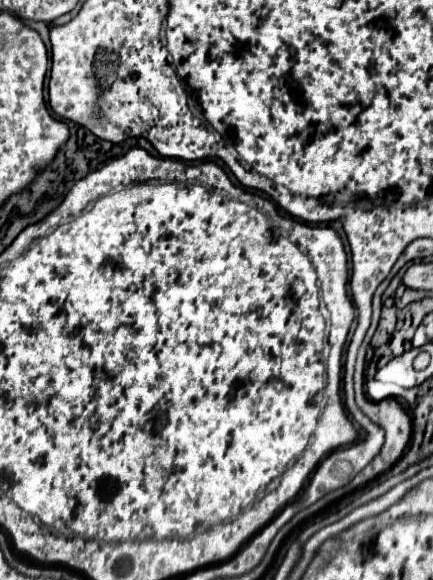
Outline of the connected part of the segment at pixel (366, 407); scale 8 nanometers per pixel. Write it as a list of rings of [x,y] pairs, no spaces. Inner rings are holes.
[[[358,369],[358,373],[356,373],[356,377],[354,377],[354,389],[356,389],[356,405],[360,407],[360,411],[362,411],[364,415],[370,417],[372,423],[376,423],[376,425],[380,425],[380,427],[384,429],[386,441],[384,441],[380,453],[376,455],[376,459],[372,459],[370,465],[364,467],[364,469],[362,469],[362,471],[344,487],[344,491],[354,491],[356,487],[360,487],[360,485],[372,481],[374,477],[378,477],[380,473],[384,473],[386,469],[390,469],[390,467],[400,459],[402,451],[406,449],[406,445],[408,445],[408,441],[410,441],[410,433],[412,433],[412,421],[410,421],[410,417],[406,415],[406,411],[404,411],[394,399],[378,401],[378,403],[376,403],[376,401],[368,401],[366,393],[364,393],[364,389],[362,389],[362,373],[360,373],[360,369]]]

